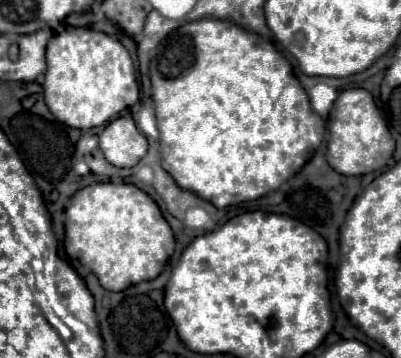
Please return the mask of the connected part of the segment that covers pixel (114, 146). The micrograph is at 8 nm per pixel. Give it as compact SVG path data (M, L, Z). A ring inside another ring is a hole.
M121 116L99 134L99 148L109 164L131 168L147 154L147 138L137 130L131 116Z

